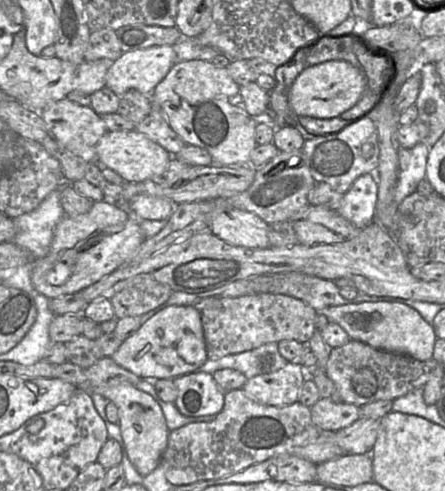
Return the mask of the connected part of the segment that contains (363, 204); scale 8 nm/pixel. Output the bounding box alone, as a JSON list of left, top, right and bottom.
[337,171,378,229]

